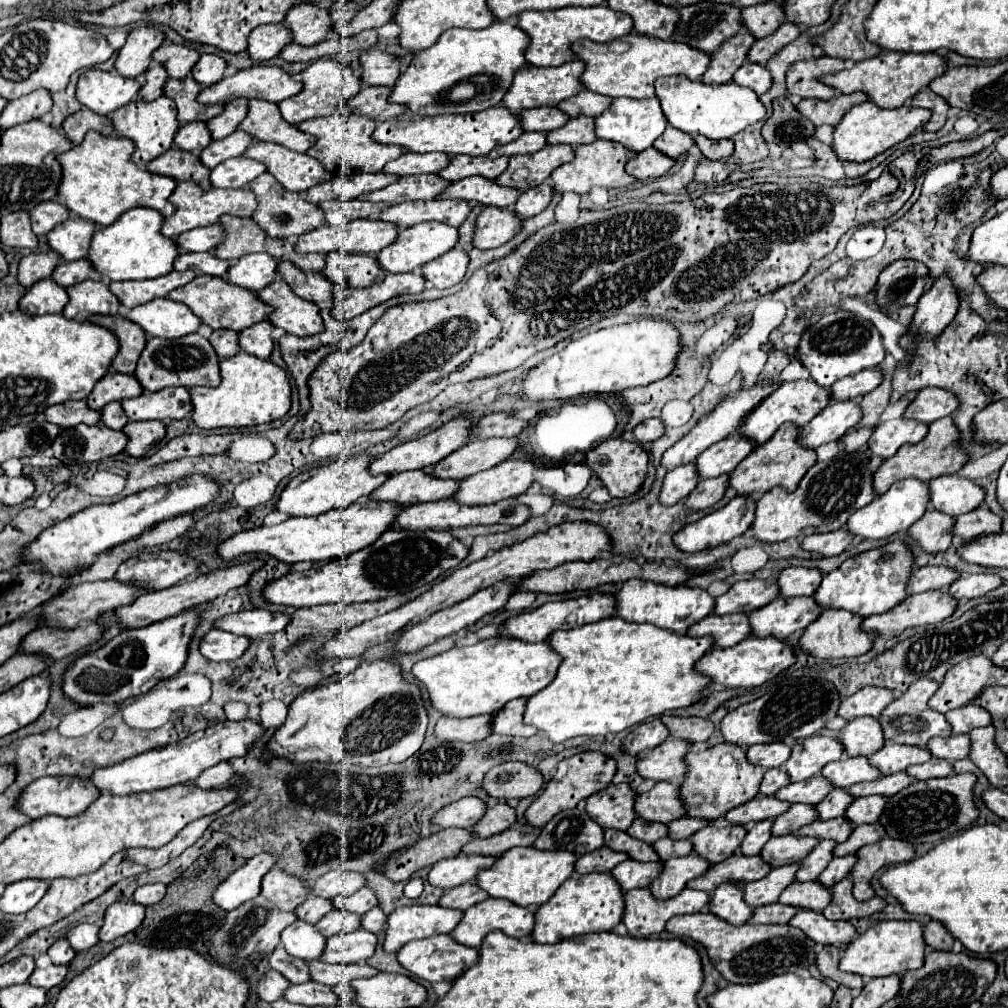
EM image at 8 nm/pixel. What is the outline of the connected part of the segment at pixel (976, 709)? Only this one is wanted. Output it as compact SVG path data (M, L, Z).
M976 704L948 710L944 716L952 728L952 734L968 734L972 728L990 724L988 714L984 714L984 710L980 710L980 706L976 706Z

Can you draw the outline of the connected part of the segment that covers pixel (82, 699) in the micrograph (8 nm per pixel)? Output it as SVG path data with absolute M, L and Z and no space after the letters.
M186 610L182 614L170 616L144 628L124 630L106 646L78 658L78 662L74 662L66 670L62 686L64 696L78 704L94 706L100 702L120 704L126 698L148 692L158 682L172 678L184 668L188 658L188 644L198 624L200 624L200 614L196 610Z

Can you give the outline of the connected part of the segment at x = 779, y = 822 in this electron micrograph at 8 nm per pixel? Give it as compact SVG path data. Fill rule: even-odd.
M792 804L784 814L776 816L772 822L772 836L784 836L784 834L794 834L802 826L810 824L816 820L816 810L814 806L800 806Z

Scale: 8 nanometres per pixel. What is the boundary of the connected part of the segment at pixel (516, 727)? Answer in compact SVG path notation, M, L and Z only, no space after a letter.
M516 698L508 702L492 722L492 728L496 734L510 734L510 736L534 736L538 730L530 724L524 724L524 708L526 708L526 698Z

